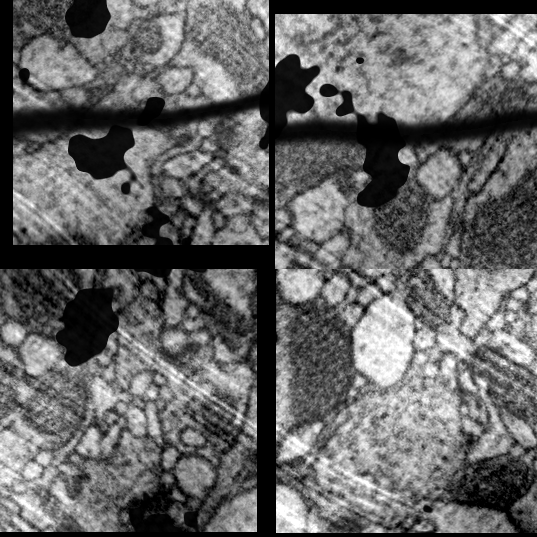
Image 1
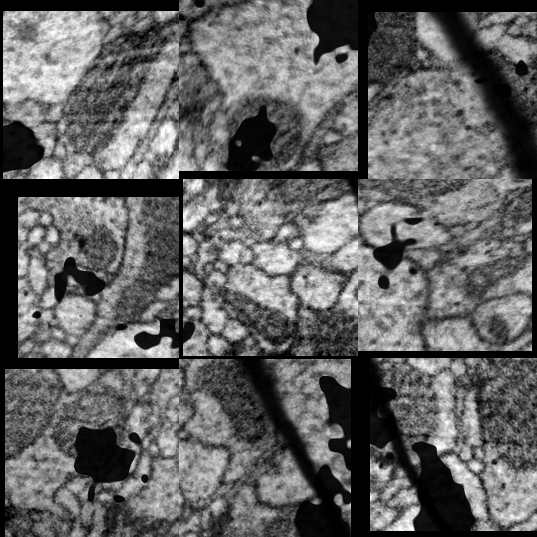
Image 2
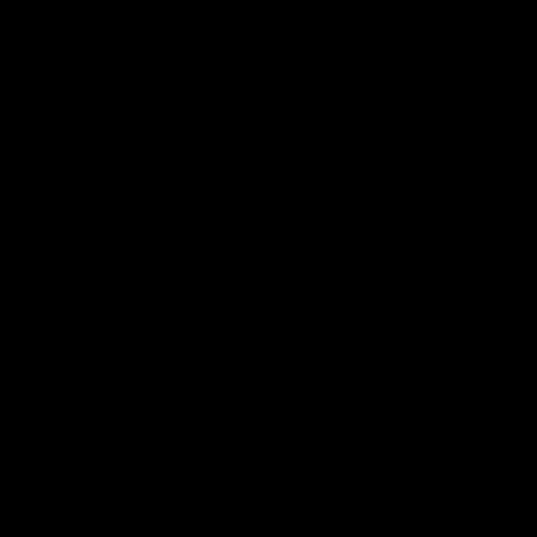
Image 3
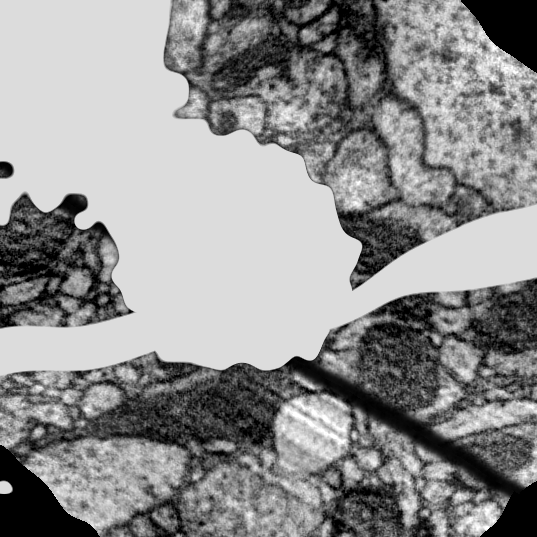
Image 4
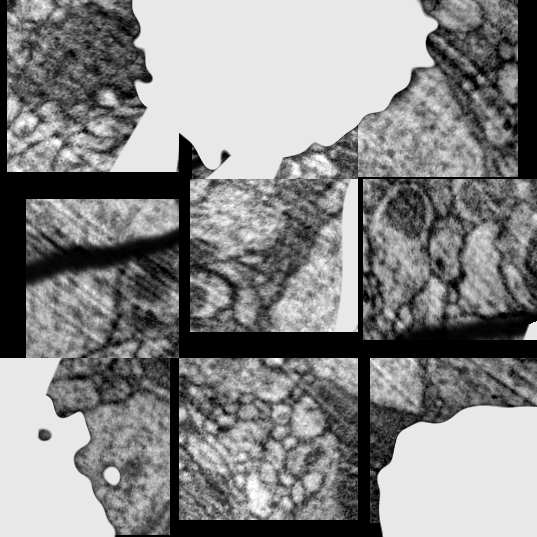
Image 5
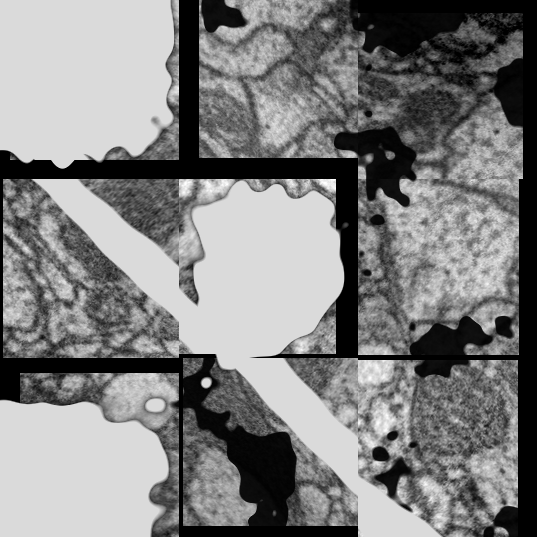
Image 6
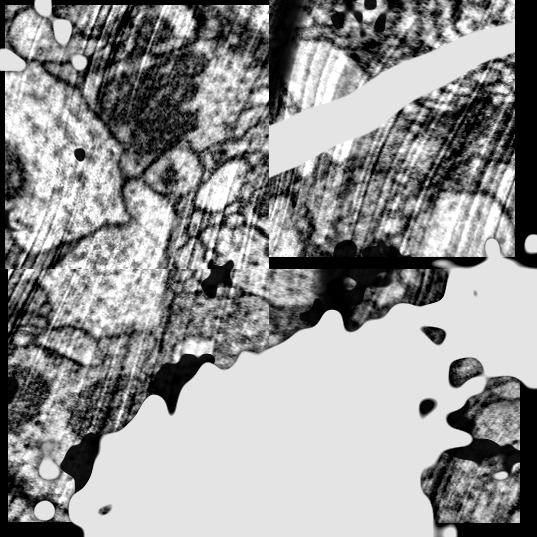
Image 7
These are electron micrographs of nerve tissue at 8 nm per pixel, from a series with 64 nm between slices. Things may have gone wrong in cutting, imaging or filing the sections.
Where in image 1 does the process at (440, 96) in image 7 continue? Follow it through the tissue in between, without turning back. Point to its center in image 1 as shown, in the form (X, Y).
(423, 339)

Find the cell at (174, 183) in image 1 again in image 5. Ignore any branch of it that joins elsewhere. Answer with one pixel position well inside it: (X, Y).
(510, 169)

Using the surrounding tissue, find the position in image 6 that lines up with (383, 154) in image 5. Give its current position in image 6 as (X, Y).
(485, 237)

